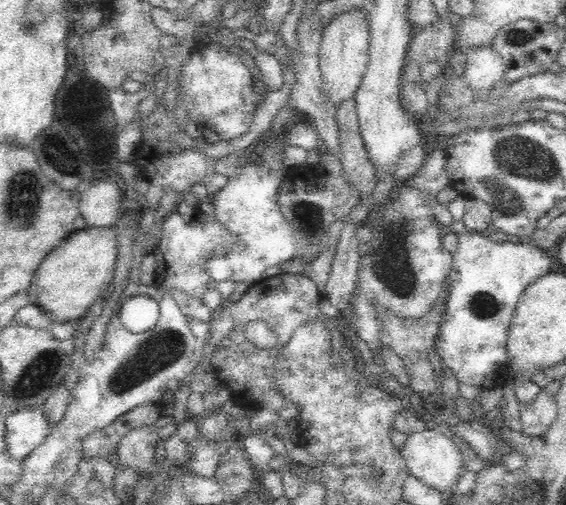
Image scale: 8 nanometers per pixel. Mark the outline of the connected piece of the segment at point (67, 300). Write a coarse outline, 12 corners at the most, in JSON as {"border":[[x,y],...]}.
{"border":[[116,228],[72,232],[26,290],[52,324],[90,316],[116,272]]}

